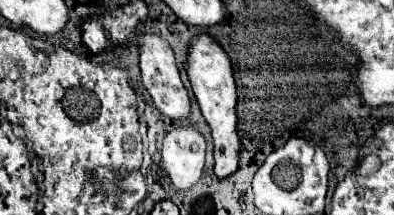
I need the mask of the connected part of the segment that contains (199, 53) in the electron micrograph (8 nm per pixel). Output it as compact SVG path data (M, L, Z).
M201 34L191 44L187 72L201 114L211 126L211 134L215 142L215 176L219 180L225 180L237 172L239 154L241 154L241 138L237 132L237 92L235 92L231 60L215 40L211 40L207 34Z

